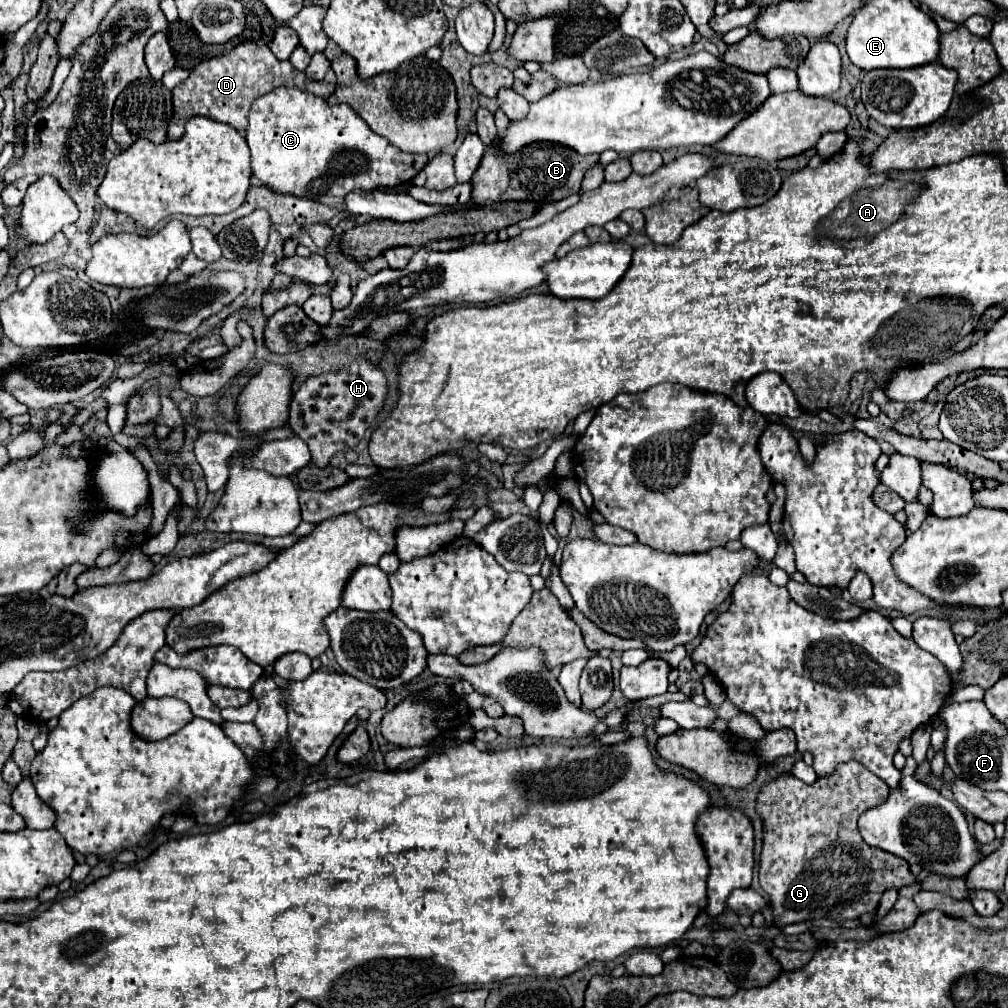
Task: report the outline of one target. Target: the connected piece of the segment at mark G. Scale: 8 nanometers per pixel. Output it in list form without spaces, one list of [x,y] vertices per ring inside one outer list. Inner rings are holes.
[[[854,760],[840,764],[836,774],[818,778],[814,784],[804,784],[794,774],[786,772],[762,788],[758,812],[764,816],[766,828],[760,856],[760,886],[770,896],[774,922],[778,926],[808,920],[818,912],[834,922],[856,920],[878,908],[884,890],[902,888],[916,880],[904,858],[870,848],[856,828],[858,816],[868,808],[884,804],[888,794],[890,788],[884,786],[884,781]]]

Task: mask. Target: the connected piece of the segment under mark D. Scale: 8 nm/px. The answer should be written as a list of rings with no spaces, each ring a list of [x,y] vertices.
[[[242,42],[234,50],[196,66],[190,76],[172,90],[174,116],[168,124],[168,140],[178,140],[184,134],[186,120],[192,116],[206,116],[230,124],[238,132],[244,132],[248,126],[250,102],[256,96],[274,90],[276,86],[302,88],[306,86],[306,76],[304,72],[298,72],[288,60],[278,60],[266,44]]]

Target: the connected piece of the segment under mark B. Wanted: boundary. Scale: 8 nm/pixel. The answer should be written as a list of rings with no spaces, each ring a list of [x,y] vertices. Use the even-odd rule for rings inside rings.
[[[492,146],[486,148],[478,170],[472,176],[472,200],[476,204],[484,202],[504,202],[504,200],[562,200],[570,194],[580,192],[580,182],[584,172],[598,162],[598,156],[578,156],[568,148],[560,146],[524,146],[520,152],[510,156],[500,156]]]

